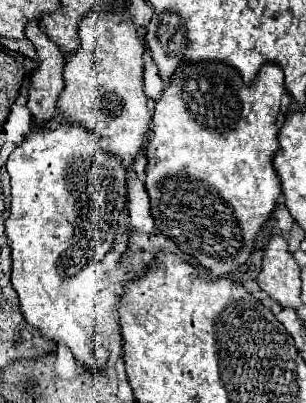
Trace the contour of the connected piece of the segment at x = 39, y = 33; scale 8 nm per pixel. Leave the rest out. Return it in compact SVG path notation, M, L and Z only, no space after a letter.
M37 20L27 24L25 36L33 42L39 56L39 66L31 72L27 108L31 110L33 120L43 124L57 112L57 98L63 90L63 52L45 36Z

